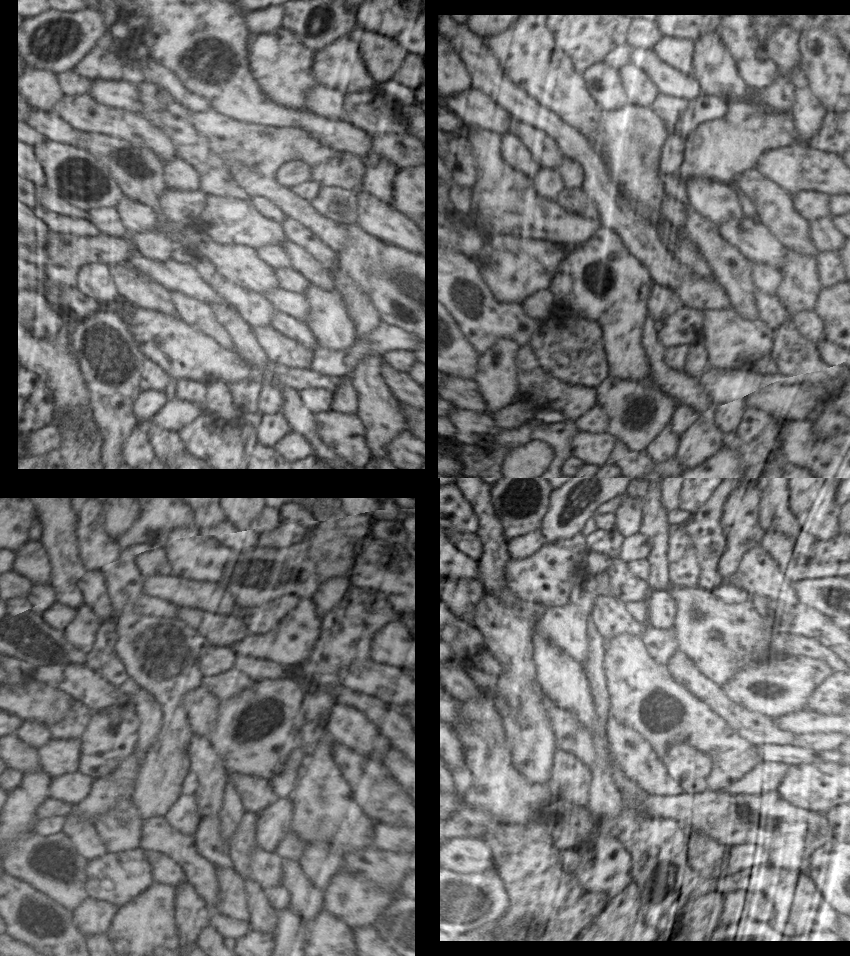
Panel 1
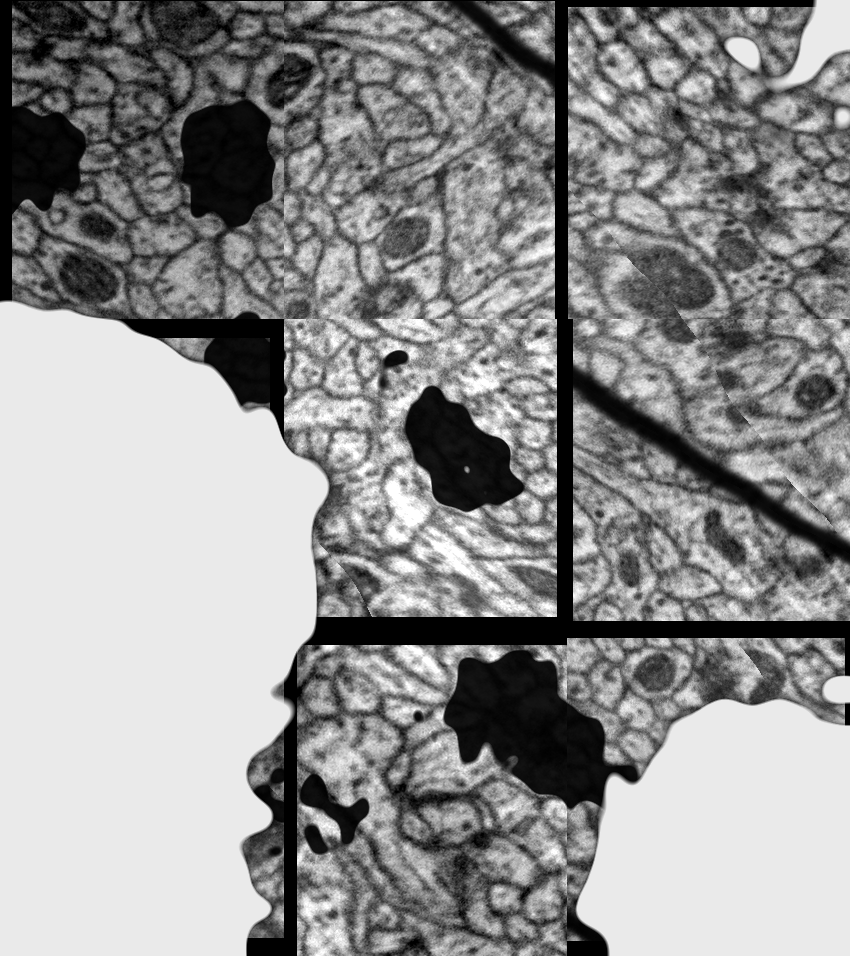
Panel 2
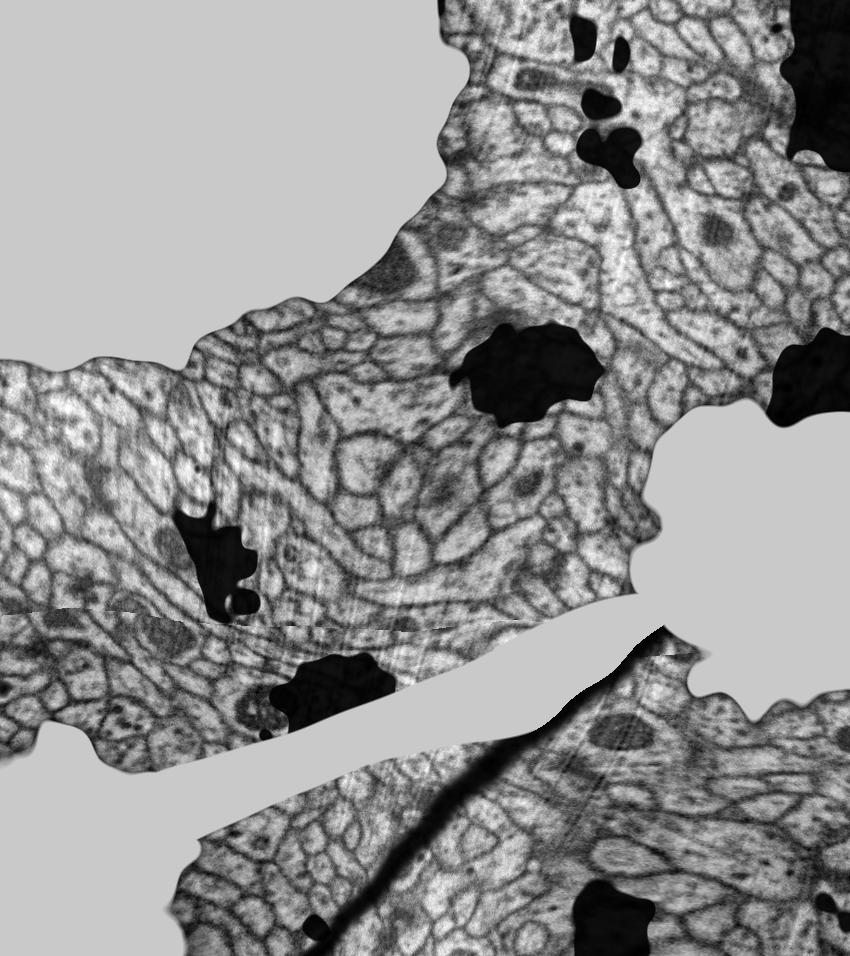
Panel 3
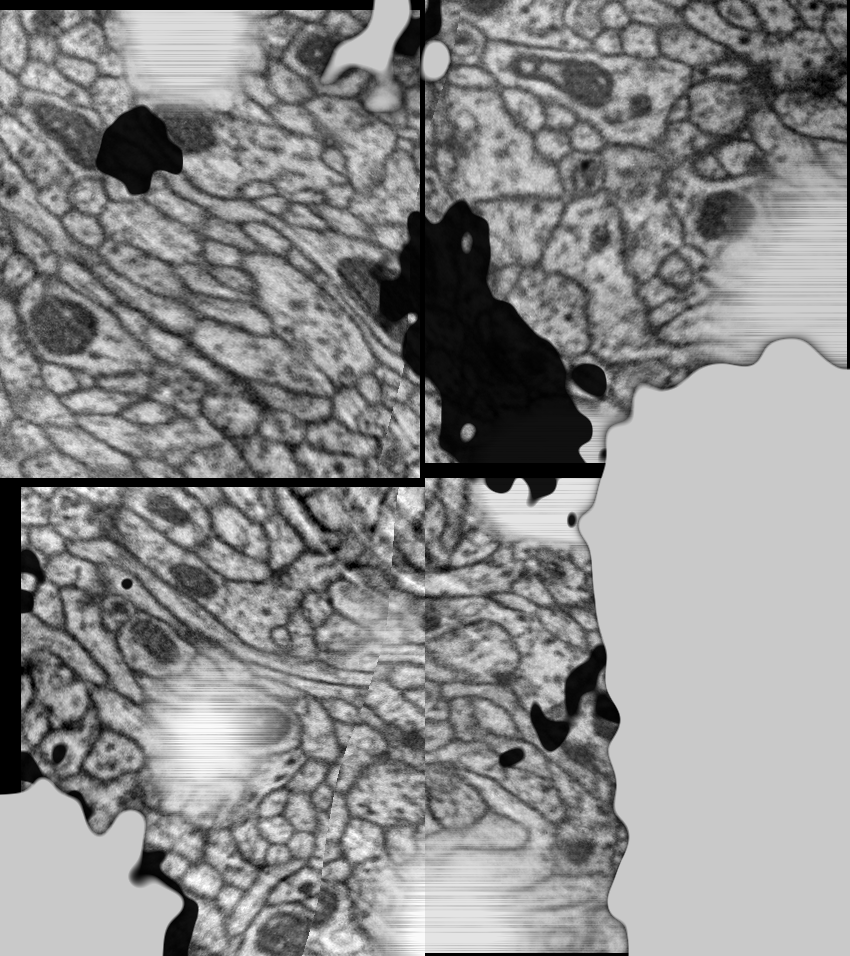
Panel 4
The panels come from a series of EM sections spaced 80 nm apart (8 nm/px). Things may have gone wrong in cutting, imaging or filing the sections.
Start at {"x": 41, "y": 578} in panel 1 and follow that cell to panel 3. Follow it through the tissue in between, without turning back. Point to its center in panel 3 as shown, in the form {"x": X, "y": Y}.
{"x": 19, "y": 470}

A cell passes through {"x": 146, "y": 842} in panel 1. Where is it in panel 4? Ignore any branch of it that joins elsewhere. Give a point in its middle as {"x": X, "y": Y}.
{"x": 170, "y": 831}

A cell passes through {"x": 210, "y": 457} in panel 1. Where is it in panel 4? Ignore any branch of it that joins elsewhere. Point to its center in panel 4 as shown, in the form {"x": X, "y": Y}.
{"x": 169, "y": 443}

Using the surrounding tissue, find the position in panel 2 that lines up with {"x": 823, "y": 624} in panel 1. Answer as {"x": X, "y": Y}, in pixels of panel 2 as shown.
{"x": 530, "y": 611}

